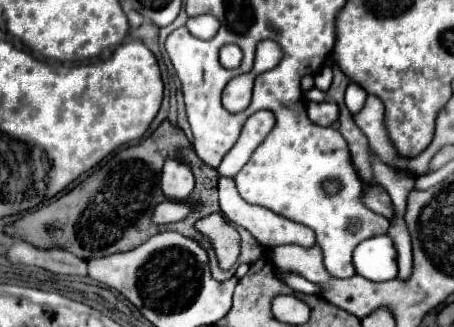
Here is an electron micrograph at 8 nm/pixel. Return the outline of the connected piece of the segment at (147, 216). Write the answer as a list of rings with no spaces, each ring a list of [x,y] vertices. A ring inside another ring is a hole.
[[[165,120],[147,140],[143,140],[137,146],[121,150],[105,166],[93,172],[85,182],[75,186],[71,192],[39,208],[37,212],[31,212],[21,220],[13,222],[11,226],[5,228],[5,232],[11,236],[19,236],[37,248],[61,246],[73,252],[75,256],[81,256],[83,260],[103,258],[115,252],[133,250],[135,246],[141,246],[145,240],[157,234],[157,230],[177,230],[197,240],[199,244],[205,244],[205,238],[197,232],[195,222],[201,218],[201,212],[211,214],[215,210],[209,208],[209,204],[203,204],[201,208],[191,212],[185,220],[175,224],[157,226],[151,222],[153,210],[157,206],[155,184],[159,184],[163,162],[169,156],[181,156],[179,152],[183,152],[183,160],[191,166],[195,174],[197,182],[193,194],[217,194],[217,180],[219,180],[217,170],[203,164],[203,160],[193,152],[191,142],[187,140],[187,136],[179,126],[173,126],[169,120]]]

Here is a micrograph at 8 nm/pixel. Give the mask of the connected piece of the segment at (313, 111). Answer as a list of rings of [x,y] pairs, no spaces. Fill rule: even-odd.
[[[330,101],[308,103],[307,114],[309,119],[320,126],[331,126],[338,120],[339,113],[338,105]]]

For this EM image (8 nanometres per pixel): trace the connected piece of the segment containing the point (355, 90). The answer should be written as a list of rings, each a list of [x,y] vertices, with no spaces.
[[[351,82],[344,96],[345,104],[347,104],[347,108],[351,110],[351,114],[357,114],[357,112],[363,108],[365,98],[367,98],[367,92],[365,92],[365,90],[361,90],[361,86],[359,86],[359,84]]]

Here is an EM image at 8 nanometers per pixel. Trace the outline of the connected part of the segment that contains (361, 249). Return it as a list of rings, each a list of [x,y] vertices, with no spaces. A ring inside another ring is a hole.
[[[387,234],[363,240],[353,252],[357,274],[373,282],[385,282],[397,276],[397,252]]]

